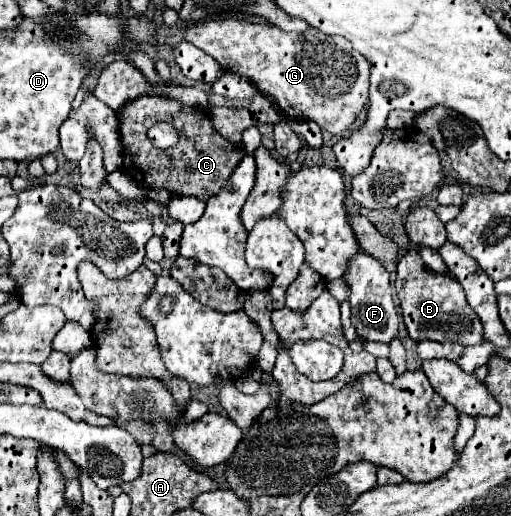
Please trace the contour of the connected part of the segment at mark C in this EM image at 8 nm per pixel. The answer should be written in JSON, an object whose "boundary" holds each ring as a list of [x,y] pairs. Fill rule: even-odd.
{"boundary":[[[139,97],[123,105],[123,109],[119,109],[119,123],[121,141],[125,147],[125,169],[131,177],[141,185],[149,181],[149,187],[163,187],[177,195],[195,195],[197,199],[207,201],[227,183],[243,157],[239,147],[215,131],[209,111],[187,107],[165,97]],[[159,121],[171,123],[179,133],[179,141],[171,151],[159,151],[147,137],[147,129]]]}

